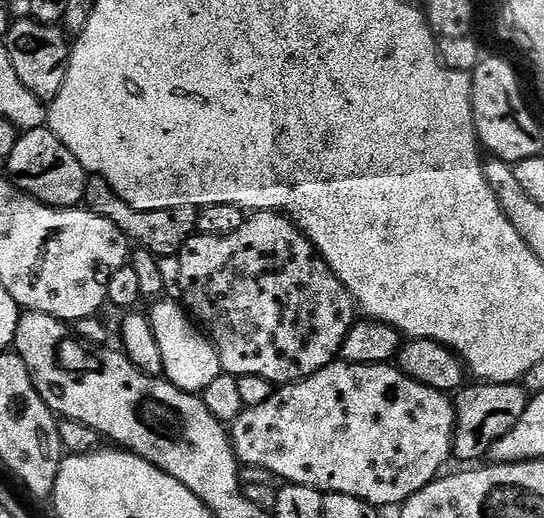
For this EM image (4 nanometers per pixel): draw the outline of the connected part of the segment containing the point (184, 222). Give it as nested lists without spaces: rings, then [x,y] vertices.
[[[96,176],[85,179],[83,206],[84,209],[111,220],[111,224],[115,224],[115,228],[124,232],[130,243],[136,244],[142,250],[149,250],[161,260],[180,255],[183,244],[187,244],[187,240],[197,233],[198,207],[180,206],[170,210],[136,210],[134,206],[127,204],[127,200],[123,200],[116,194],[111,184],[107,184],[107,180]]]

